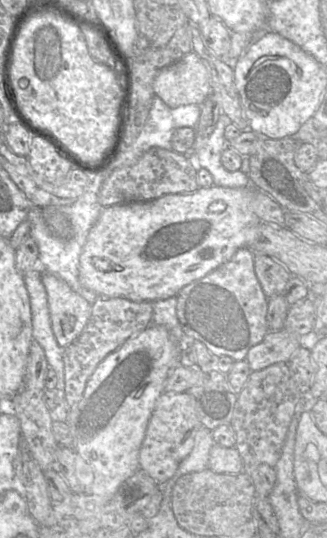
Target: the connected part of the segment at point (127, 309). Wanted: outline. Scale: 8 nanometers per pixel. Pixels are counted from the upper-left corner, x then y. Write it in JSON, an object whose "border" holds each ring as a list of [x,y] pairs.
{"border":[[[98,296],[81,334],[63,348],[65,403],[70,408],[81,399],[86,383],[98,364],[126,340],[152,324],[153,302]]]}

